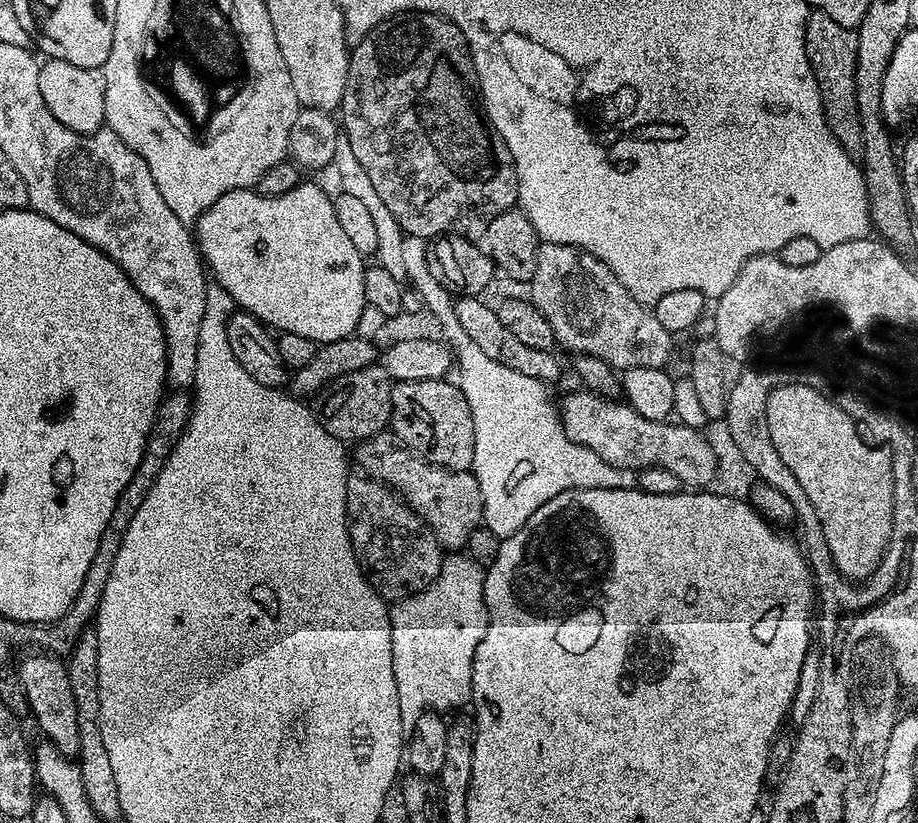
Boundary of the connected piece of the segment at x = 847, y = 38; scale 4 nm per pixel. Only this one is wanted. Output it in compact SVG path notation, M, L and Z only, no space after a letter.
M815 10L809 11L806 22L806 54L818 82L824 121L826 126L830 126L830 134L838 138L838 146L842 146L846 154L854 158L863 157L864 131L856 97L858 38L855 31L846 26L838 26L838 22L830 18L830 14L822 14Z

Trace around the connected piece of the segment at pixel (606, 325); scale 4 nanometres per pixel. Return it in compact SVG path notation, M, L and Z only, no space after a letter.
M541 243L538 266L534 270L530 288L532 305L542 314L542 318L546 318L546 322L550 322L556 344L569 348L572 354L602 358L602 362L606 362L614 370L632 367L664 368L672 356L673 333L668 332L662 322L658 322L655 311L636 301L601 260L583 252L581 248L572 244Z

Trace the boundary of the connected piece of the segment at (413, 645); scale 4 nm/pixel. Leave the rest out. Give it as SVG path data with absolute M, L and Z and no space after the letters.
M448 554L443 557L440 573L430 586L418 594L401 600L391 609L392 665L394 682L398 686L398 706L405 729L411 730L416 719L431 710L447 713L447 708L460 708L472 699L472 663L478 642L486 634L488 611L484 601L485 569L475 564L467 554Z

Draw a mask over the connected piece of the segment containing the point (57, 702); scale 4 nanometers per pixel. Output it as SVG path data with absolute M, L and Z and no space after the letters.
M51 654L28 656L20 664L18 688L24 691L24 700L36 715L36 724L45 732L47 743L69 758L78 757L78 720L74 706L74 692L70 690L70 678L63 659Z

